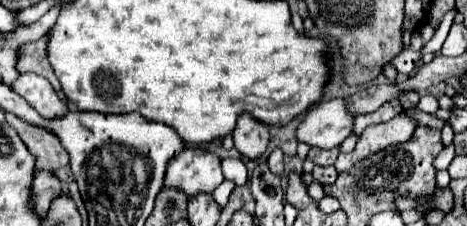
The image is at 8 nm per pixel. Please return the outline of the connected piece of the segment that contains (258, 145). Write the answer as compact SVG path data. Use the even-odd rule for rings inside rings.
M242 115L238 119L238 125L232 137L238 153L252 161L258 159L268 149L268 143L270 143L268 127L264 127L262 123L256 123L256 119L248 119L248 115Z

